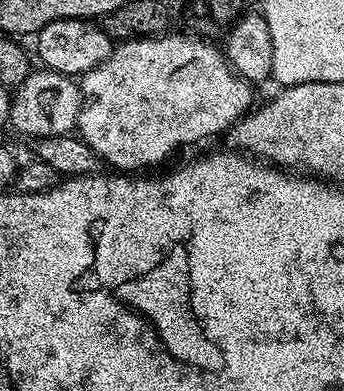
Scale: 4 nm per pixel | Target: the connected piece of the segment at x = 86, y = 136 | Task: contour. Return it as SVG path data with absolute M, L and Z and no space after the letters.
M189 35L142 37L118 42L113 51L95 69L80 76L81 112L76 134L97 154L98 160L110 163L121 173L137 173L140 167L161 163L176 147L197 143L212 135L228 132L233 124L249 114L254 106L254 88L229 66L224 54L201 39Z

